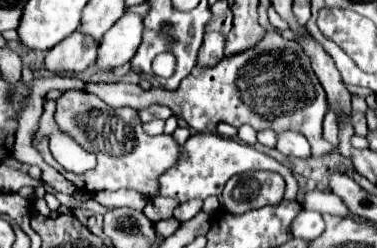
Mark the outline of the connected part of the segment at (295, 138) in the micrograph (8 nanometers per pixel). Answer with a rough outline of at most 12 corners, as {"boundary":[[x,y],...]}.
{"boundary":[[297,131],[277,133],[287,157],[309,157],[309,143]]}

